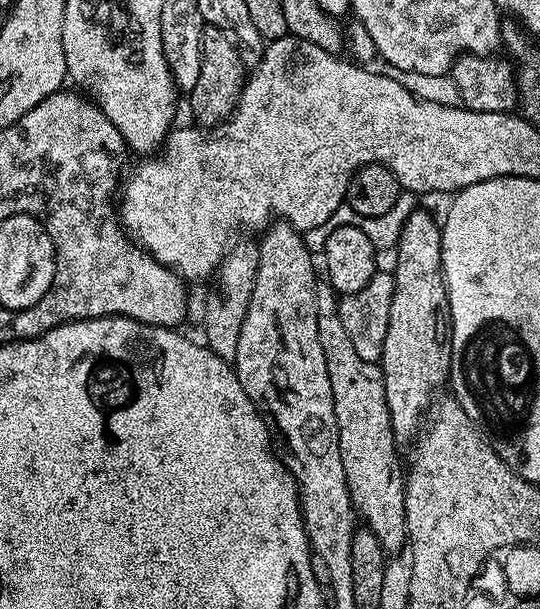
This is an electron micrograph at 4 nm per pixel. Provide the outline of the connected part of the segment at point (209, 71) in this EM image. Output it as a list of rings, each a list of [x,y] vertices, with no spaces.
[[[204,25],[201,48],[201,76],[197,76],[197,84],[189,91],[191,110],[200,127],[215,128],[226,123],[239,105],[245,81],[245,67],[239,55],[239,47],[223,26]]]

